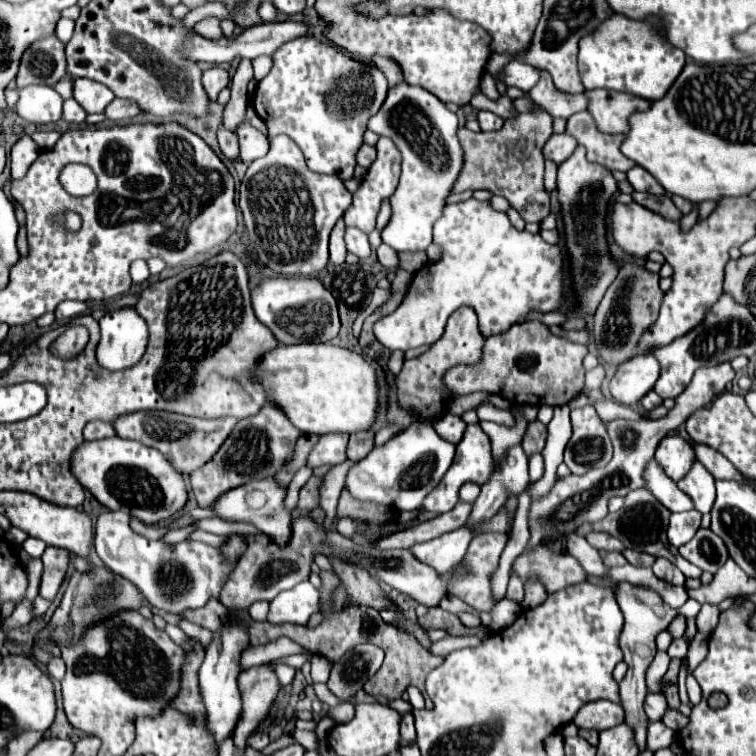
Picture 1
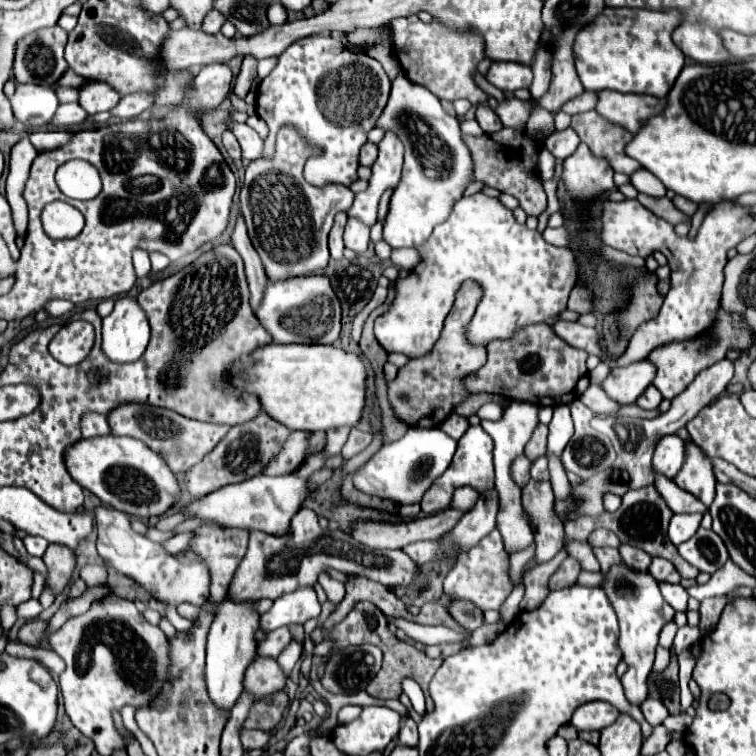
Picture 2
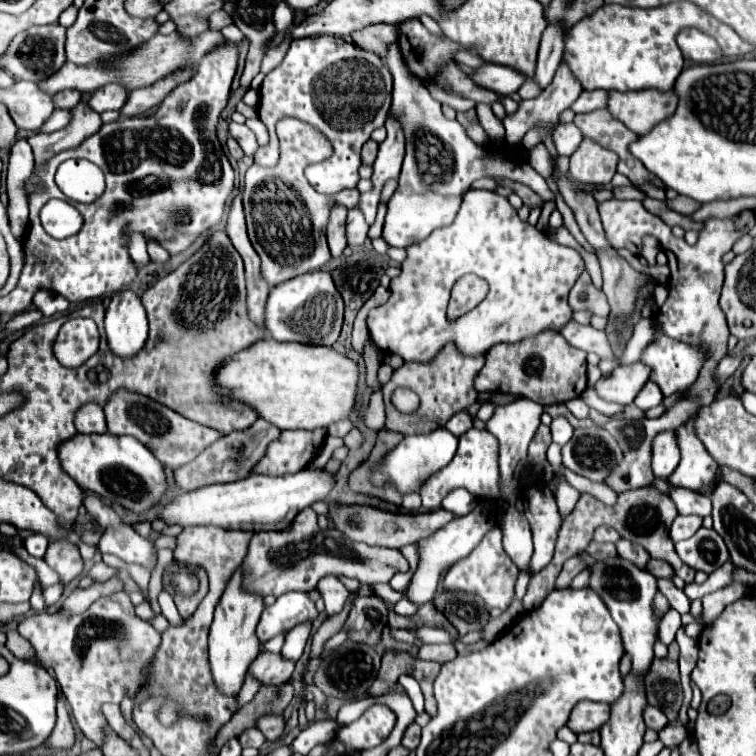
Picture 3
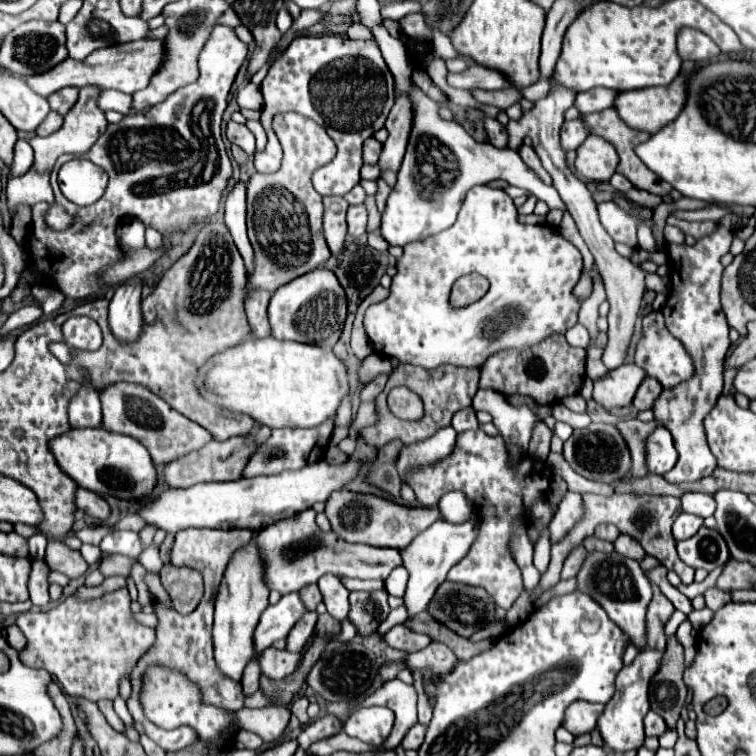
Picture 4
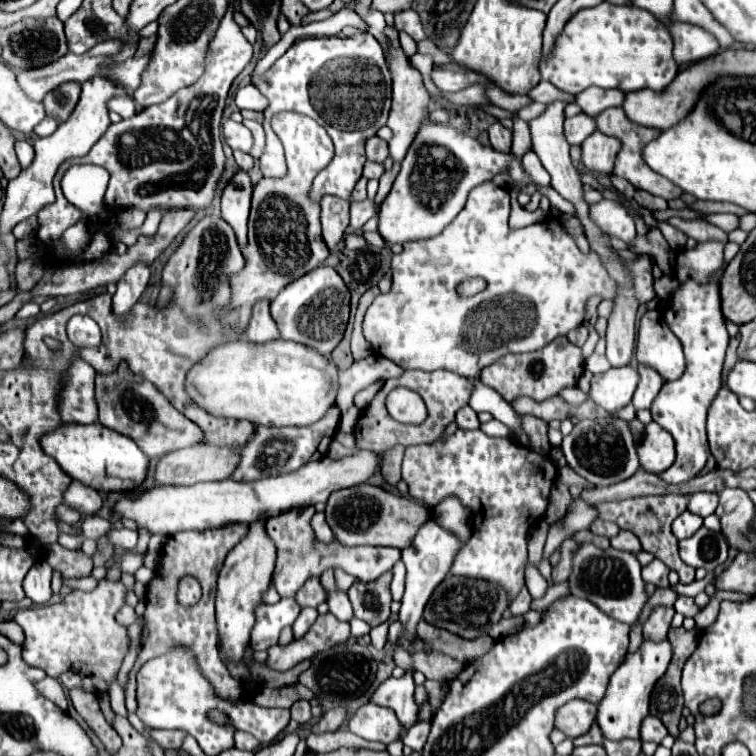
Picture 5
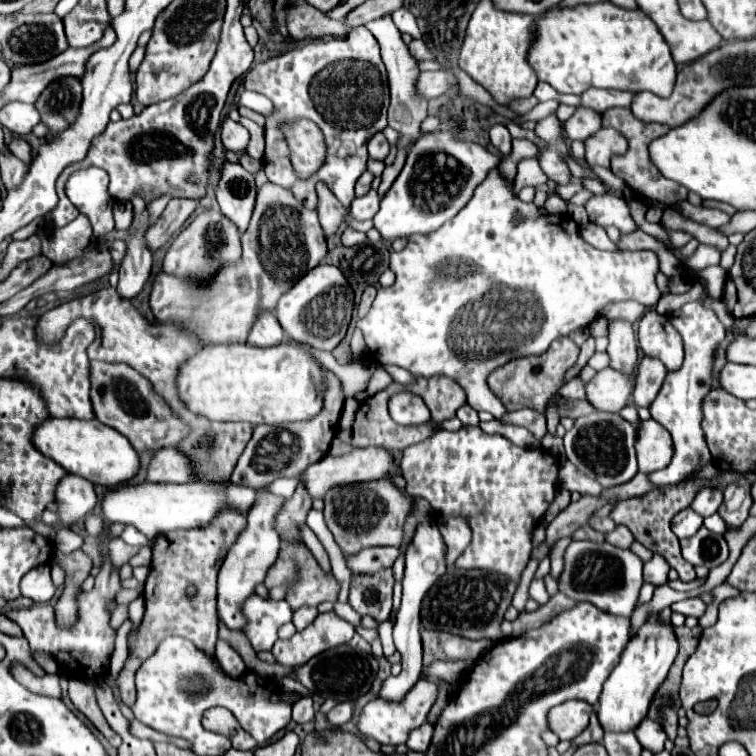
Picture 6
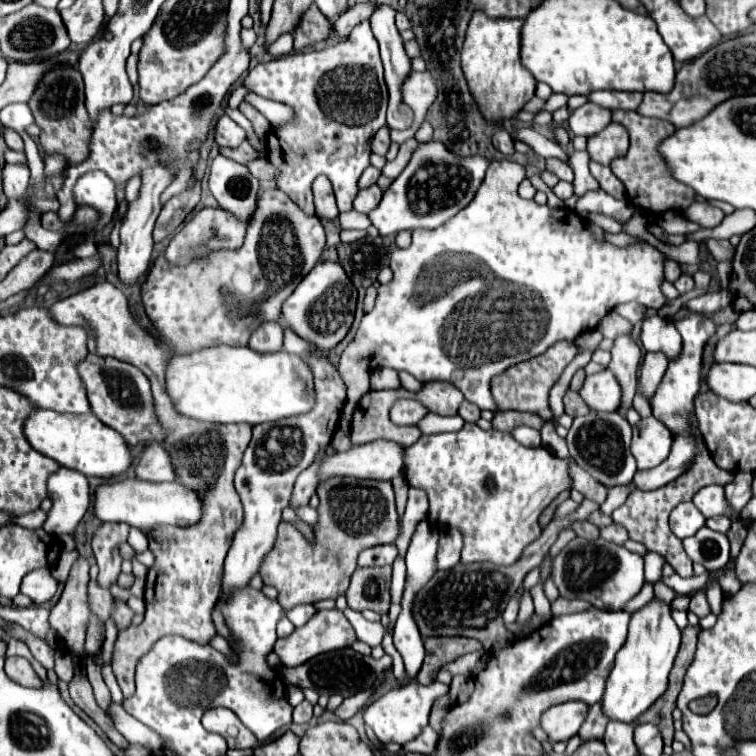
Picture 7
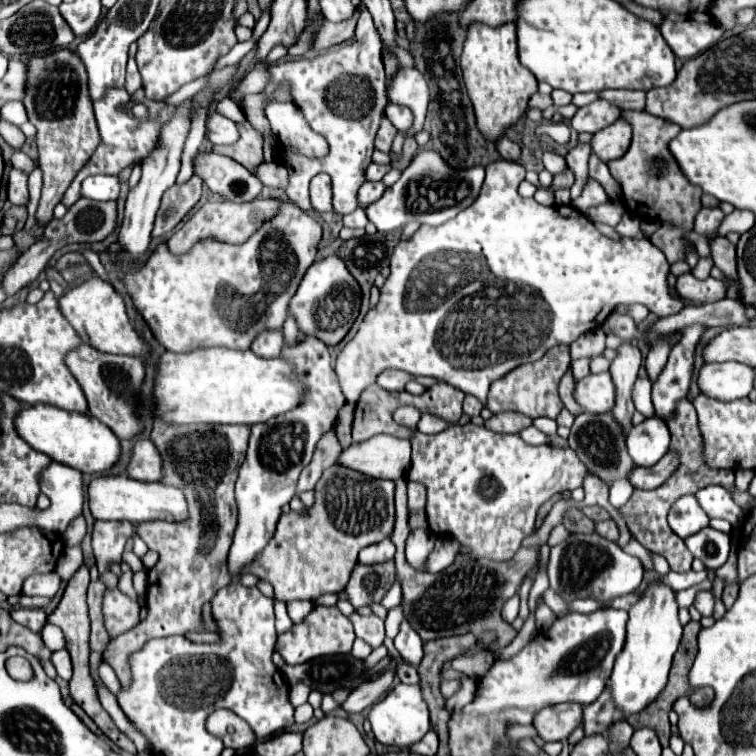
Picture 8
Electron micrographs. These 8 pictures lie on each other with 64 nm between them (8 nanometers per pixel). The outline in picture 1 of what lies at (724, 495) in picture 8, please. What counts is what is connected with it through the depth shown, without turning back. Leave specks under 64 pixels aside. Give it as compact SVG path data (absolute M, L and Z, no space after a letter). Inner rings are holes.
M650 460L650 464L646 464L642 478L646 480L646 488L654 494L654 498L662 502L670 512L684 512L692 508L692 500L680 488L676 488L676 482L670 480L666 472L662 472L656 460Z

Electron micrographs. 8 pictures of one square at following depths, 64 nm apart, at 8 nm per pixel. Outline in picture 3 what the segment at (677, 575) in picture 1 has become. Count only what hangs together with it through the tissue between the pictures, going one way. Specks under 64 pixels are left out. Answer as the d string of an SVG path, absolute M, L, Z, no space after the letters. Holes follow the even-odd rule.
M650 560L648 562L648 566L646 566L646 570L652 574L652 576L656 576L656 578L672 578L674 576L674 570L670 568L670 564L666 564L664 560Z

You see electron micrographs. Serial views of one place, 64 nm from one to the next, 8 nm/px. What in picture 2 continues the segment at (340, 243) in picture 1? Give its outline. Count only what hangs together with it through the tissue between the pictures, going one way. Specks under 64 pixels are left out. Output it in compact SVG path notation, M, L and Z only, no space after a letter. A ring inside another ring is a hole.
M340 212L334 220L334 226L330 230L330 256L332 260L342 260L344 258L344 242L342 242L342 234L344 234L344 226L346 226L346 212Z

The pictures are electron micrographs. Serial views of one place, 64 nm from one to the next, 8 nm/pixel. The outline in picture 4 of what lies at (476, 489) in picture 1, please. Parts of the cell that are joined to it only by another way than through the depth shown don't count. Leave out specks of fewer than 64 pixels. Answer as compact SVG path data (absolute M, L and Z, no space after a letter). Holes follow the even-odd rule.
M462 492L444 494L438 508L440 512L444 512L444 520L452 524L460 524L462 520L468 520L474 514L474 504L470 504L470 500L466 500L466 494Z

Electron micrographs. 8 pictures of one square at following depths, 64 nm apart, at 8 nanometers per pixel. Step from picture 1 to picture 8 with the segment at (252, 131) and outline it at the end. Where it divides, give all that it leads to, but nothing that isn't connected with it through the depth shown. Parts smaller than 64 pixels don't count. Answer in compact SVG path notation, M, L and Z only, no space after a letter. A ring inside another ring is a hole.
M212 112L208 116L206 126L208 126L208 138L212 144L234 144L238 140L238 126L232 120L224 118L222 114Z

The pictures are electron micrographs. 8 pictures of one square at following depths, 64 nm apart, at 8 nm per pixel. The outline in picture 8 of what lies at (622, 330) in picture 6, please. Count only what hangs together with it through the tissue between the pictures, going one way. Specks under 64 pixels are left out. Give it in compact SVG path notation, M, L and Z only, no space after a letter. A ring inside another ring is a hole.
M624 342L618 346L618 354L610 364L610 374L616 384L616 406L612 408L612 414L624 426L624 430L632 428L632 422L630 422L634 412L632 388L634 388L640 364L642 364L640 350L630 342Z

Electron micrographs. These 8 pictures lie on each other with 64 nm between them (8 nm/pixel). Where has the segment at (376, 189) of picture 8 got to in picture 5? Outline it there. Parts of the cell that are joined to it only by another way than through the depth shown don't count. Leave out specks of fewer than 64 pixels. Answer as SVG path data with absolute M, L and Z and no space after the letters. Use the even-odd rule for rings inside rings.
M372 200L352 202L350 204L350 230L356 234L362 234L362 226L376 214L376 206Z

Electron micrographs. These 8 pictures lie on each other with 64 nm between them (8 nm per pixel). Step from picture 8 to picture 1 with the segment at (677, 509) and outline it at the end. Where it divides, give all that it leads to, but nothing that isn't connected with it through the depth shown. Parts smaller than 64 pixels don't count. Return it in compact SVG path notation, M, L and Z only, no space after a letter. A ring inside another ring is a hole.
M688 510L688 512L678 512L670 516L670 524L668 524L668 540L672 546L682 546L686 542L690 542L696 534L696 530L700 528L700 514L696 510Z

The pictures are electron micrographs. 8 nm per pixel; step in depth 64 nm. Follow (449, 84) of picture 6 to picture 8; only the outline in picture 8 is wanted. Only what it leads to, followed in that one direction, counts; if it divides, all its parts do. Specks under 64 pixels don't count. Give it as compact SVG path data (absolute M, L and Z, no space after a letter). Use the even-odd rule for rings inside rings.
M402 68L394 80L388 84L388 102L406 104L414 114L414 124L406 132L406 138L418 134L424 126L426 110L430 104L430 92L428 92L426 78L422 78L422 72L416 68Z

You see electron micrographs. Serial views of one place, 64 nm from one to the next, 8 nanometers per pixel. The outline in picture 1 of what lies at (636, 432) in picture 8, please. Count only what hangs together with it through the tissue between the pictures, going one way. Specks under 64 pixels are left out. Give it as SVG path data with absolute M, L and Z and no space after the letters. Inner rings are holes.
M666 436L656 450L656 462L664 468L664 472L674 480L682 480L682 476L686 476L686 472L690 472L692 464L696 462L694 456L694 446L680 438L680 436Z

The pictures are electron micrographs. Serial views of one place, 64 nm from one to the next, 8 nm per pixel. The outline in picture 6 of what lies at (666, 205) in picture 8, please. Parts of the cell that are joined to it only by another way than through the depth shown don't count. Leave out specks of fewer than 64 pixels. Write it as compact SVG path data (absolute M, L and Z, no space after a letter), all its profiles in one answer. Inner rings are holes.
M610 108L602 114L602 124L608 126L608 128L614 128L618 130L622 136L626 136L628 140L628 152L622 154L622 156L614 156L612 160L612 172L622 178L638 198L652 198L652 200L660 200L664 204L674 204L678 200L686 200L688 196L688 190L682 188L680 184L674 184L672 180L664 178L650 162L648 158L648 144L660 136L664 136L670 128L668 126L662 126L662 124L644 124L640 120L636 120L632 116L632 112L628 108Z

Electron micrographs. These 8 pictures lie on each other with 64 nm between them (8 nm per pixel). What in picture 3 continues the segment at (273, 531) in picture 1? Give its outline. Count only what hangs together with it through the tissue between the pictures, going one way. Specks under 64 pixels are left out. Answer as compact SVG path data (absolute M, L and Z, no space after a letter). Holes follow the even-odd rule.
M300 470L296 474L284 476L262 476L252 474L238 482L228 484L212 484L208 488L198 488L192 492L184 492L168 504L160 506L158 512L166 520L166 524L178 526L218 526L228 530L242 528L264 528L264 530L282 530L288 528L290 520L298 512L302 512L308 504L316 500L324 500L326 494L334 486L334 476L324 470Z

